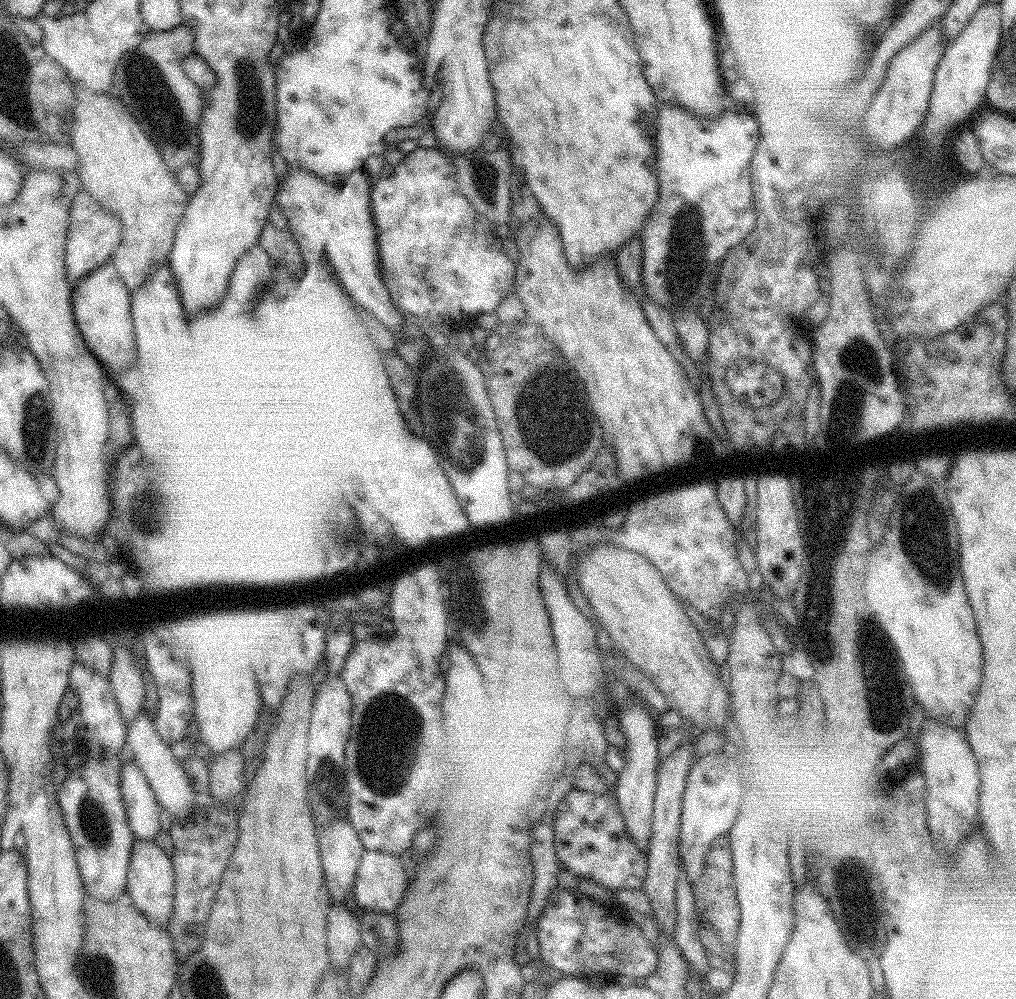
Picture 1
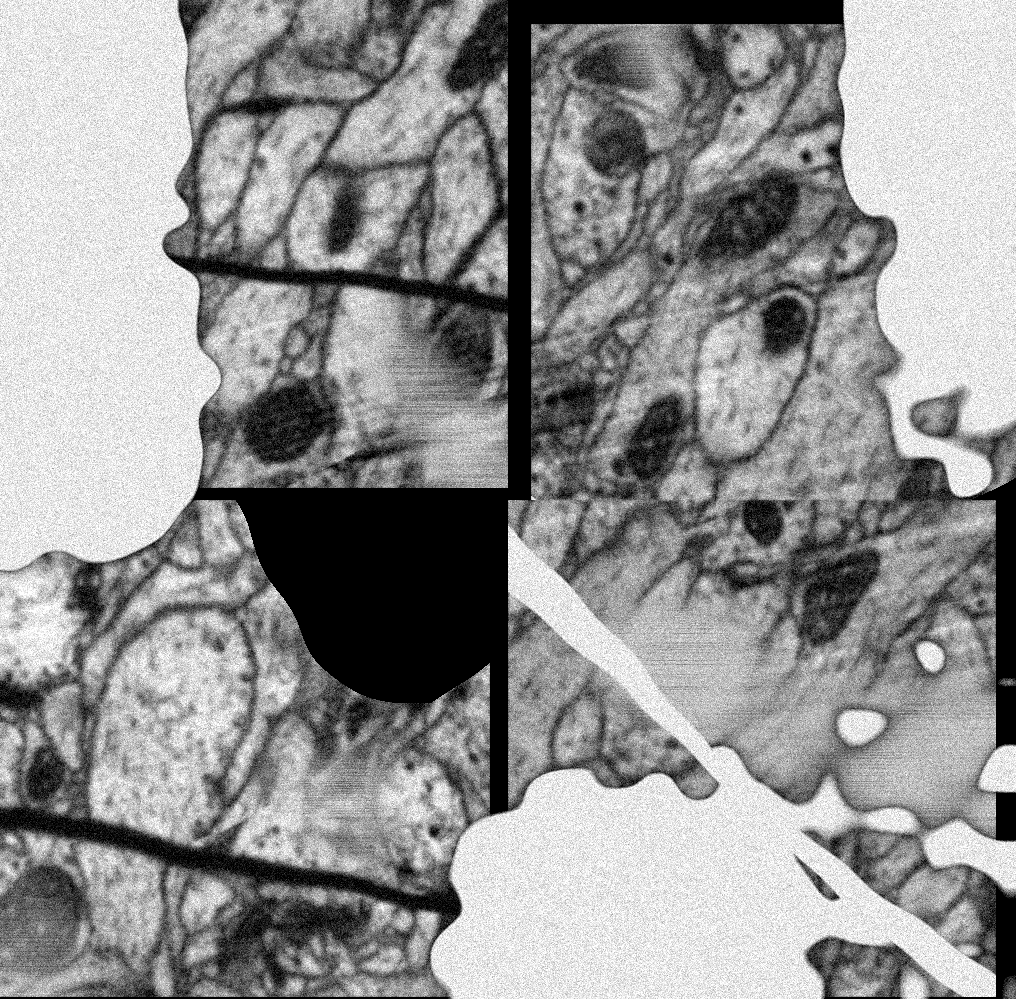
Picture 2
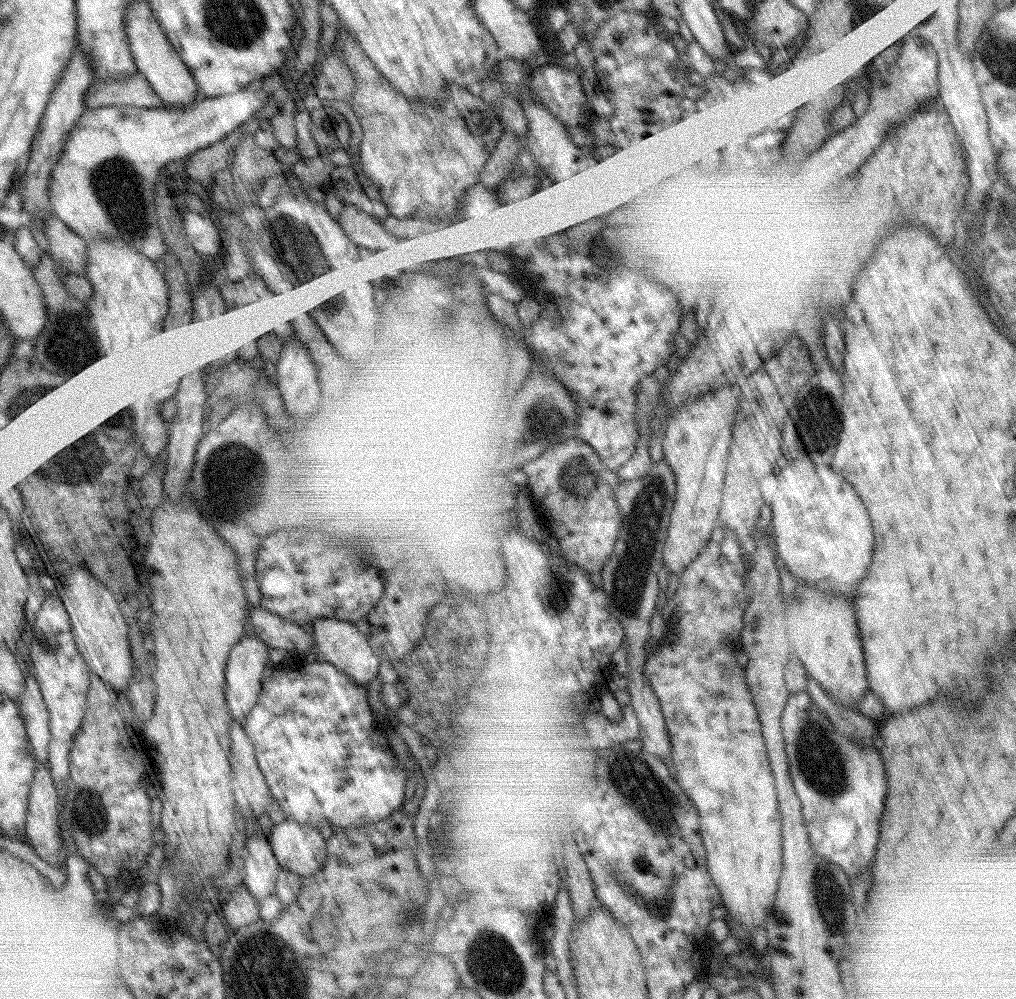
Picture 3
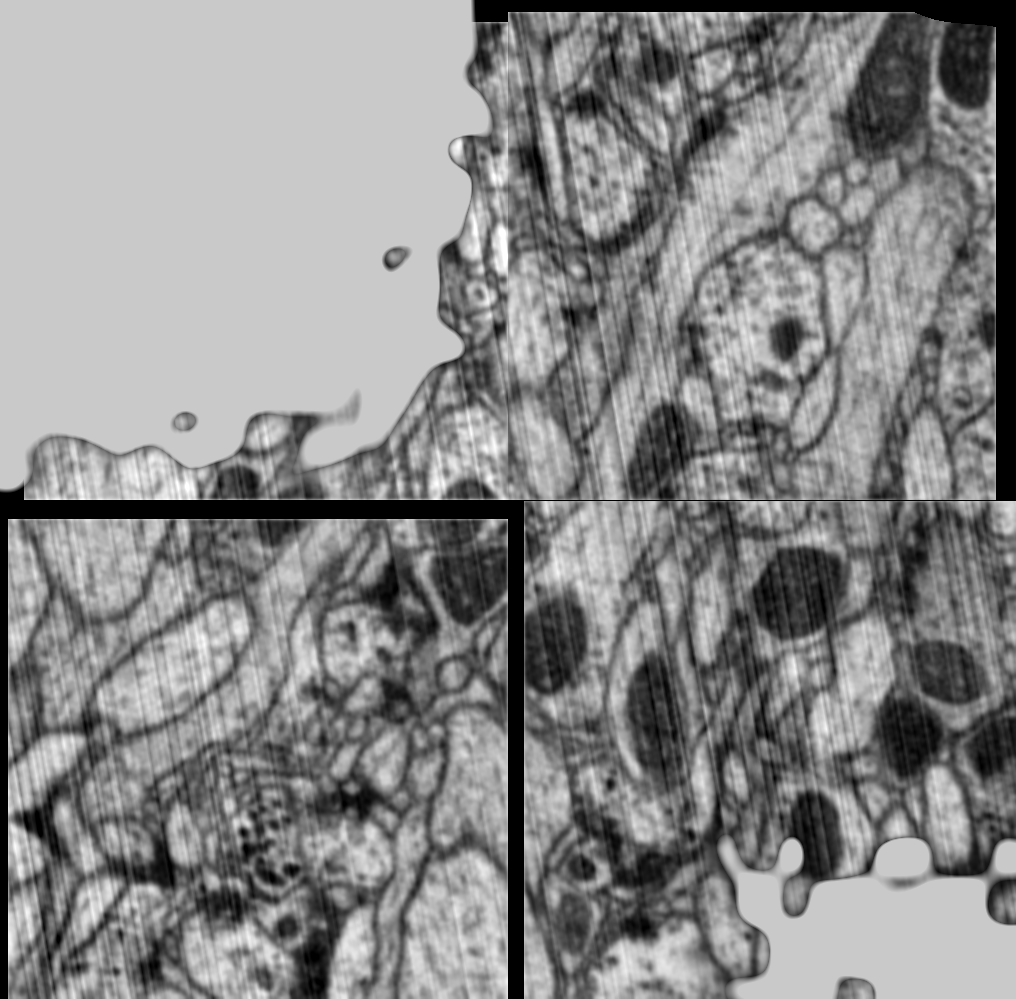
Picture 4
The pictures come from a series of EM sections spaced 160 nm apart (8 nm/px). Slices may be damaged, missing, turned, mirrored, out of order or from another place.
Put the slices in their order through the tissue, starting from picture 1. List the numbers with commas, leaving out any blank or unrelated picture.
1, 2, 4, 3

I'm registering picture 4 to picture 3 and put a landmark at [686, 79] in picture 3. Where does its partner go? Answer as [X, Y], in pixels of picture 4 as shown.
[229, 827]

